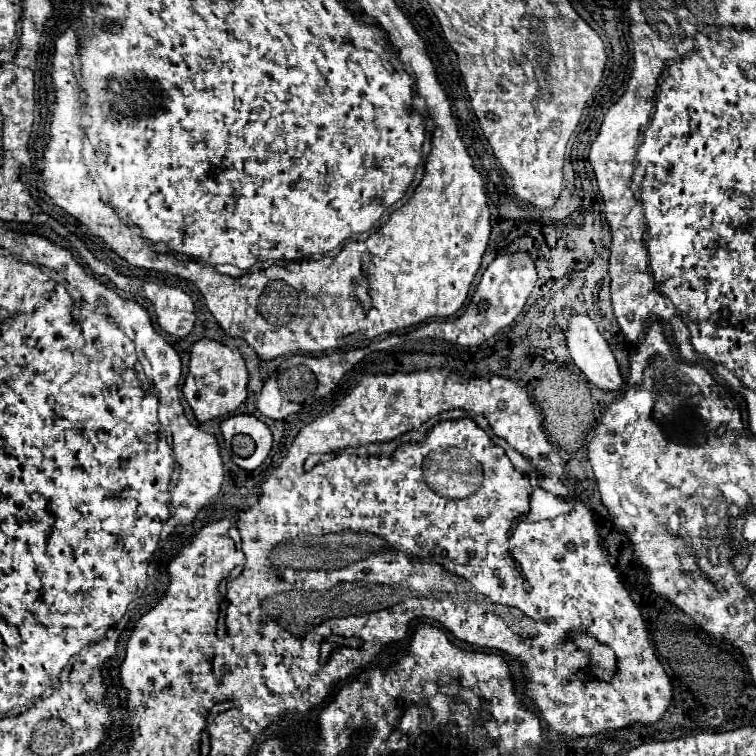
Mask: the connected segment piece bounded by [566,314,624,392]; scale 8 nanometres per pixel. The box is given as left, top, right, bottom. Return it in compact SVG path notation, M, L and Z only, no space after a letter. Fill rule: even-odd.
M576 314L570 320L566 336L570 356L574 364L584 372L588 382L604 392L618 392L624 380L610 344L598 332L596 324L588 316Z

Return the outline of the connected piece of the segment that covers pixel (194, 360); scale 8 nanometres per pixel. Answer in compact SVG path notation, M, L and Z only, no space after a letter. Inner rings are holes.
M202 338L190 350L190 368L184 382L184 398L198 422L208 422L218 416L234 412L248 396L248 368L238 348L228 348L216 340Z

